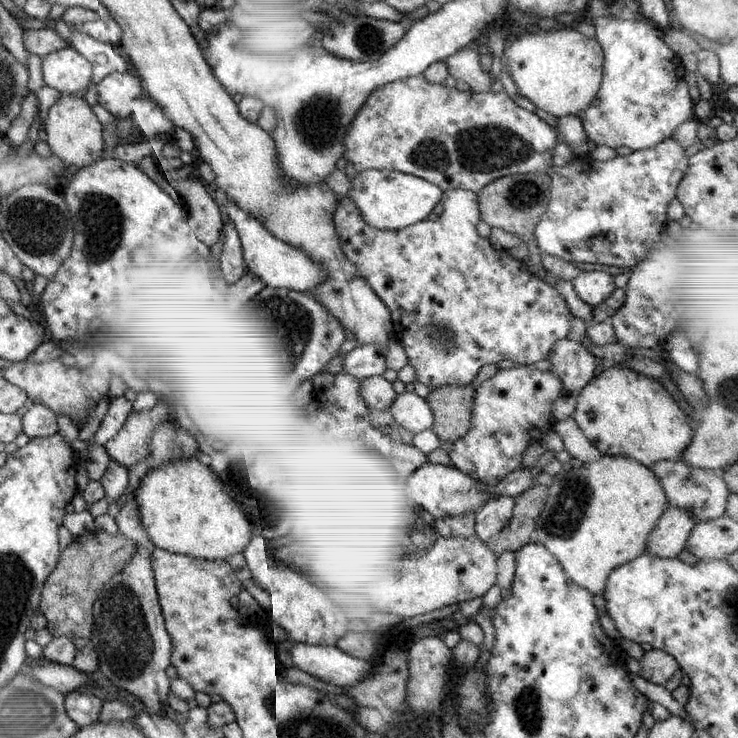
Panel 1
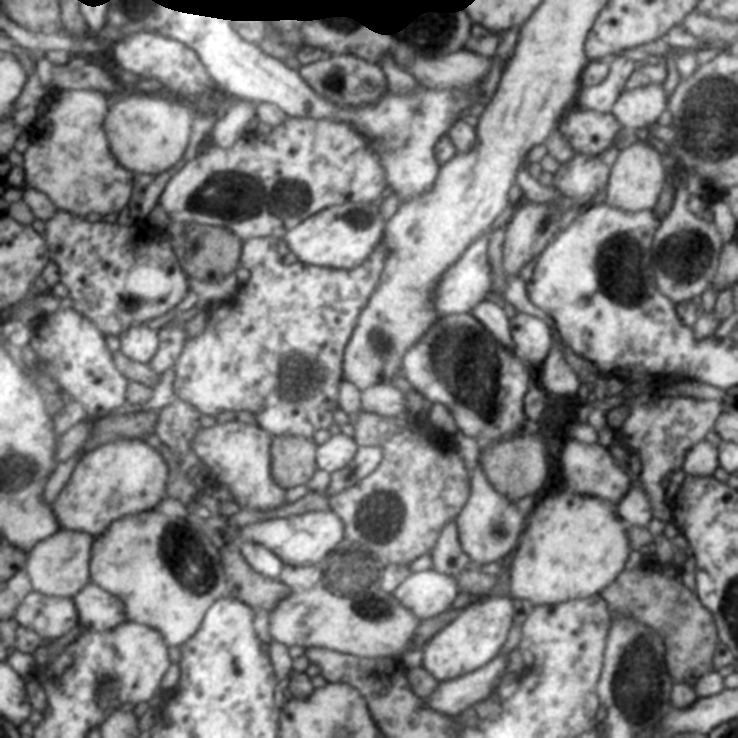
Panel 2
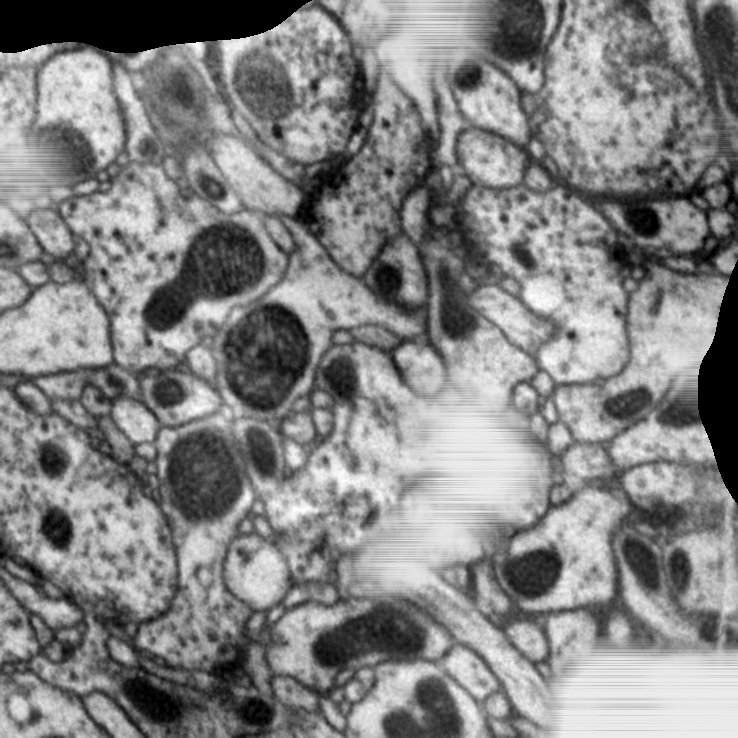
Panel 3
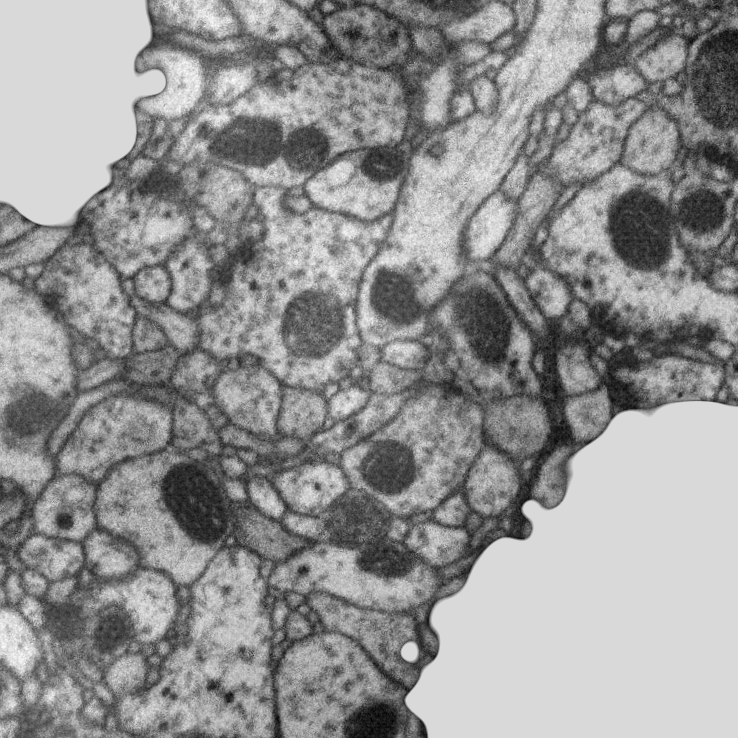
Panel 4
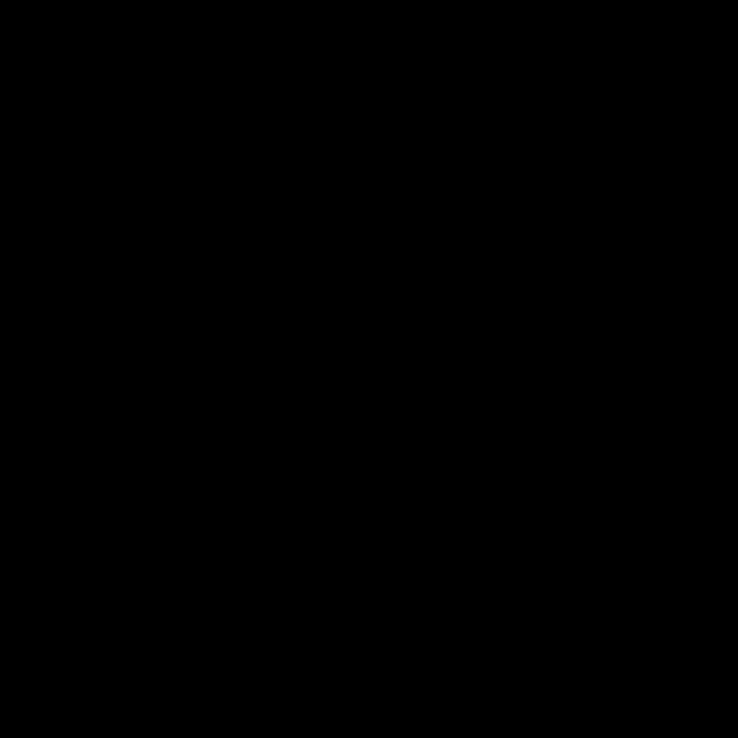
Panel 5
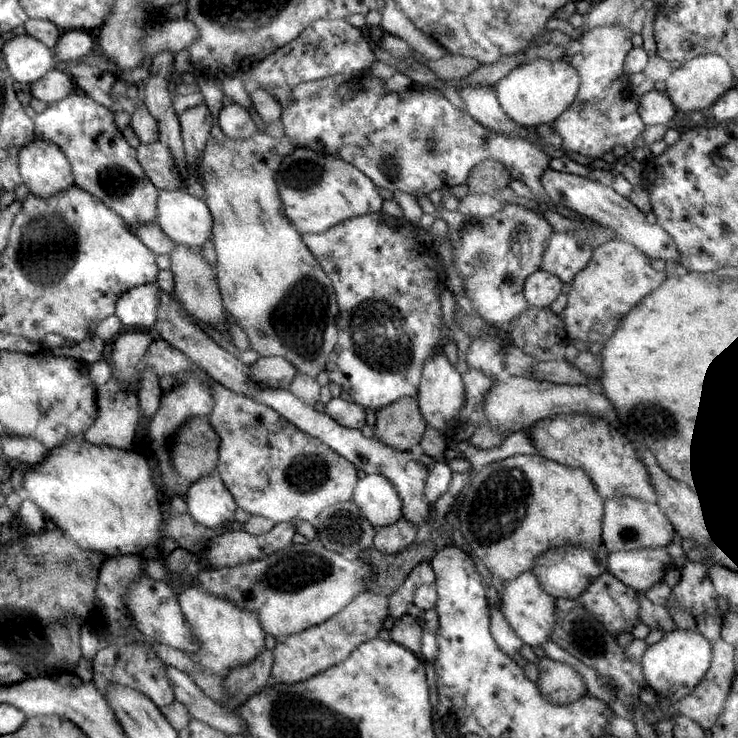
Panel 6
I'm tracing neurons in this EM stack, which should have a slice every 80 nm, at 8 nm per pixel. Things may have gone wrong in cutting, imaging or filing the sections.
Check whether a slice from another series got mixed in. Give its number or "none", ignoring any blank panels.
3

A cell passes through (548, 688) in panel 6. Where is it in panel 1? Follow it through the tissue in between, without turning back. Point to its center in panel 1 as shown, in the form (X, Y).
(655, 667)

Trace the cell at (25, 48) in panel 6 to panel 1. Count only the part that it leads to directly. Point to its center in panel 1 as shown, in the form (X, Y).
(65, 71)

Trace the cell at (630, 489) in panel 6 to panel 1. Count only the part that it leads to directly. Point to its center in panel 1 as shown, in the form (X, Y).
(621, 414)

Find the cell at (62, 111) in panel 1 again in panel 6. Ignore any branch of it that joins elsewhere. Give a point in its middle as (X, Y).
(46, 172)

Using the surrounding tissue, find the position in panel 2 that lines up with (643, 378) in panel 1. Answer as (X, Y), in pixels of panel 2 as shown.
(100, 443)

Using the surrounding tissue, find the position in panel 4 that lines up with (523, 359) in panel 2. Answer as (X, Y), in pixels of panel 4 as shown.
(535, 313)

